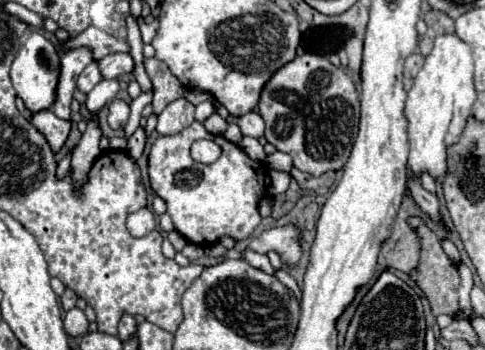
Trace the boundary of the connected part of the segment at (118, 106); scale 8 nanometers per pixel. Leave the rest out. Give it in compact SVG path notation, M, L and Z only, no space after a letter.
M114 100L110 104L110 112L108 112L110 128L114 128L114 130L124 128L126 122L128 122L128 116L130 116L130 108L128 108L128 104L124 100Z

